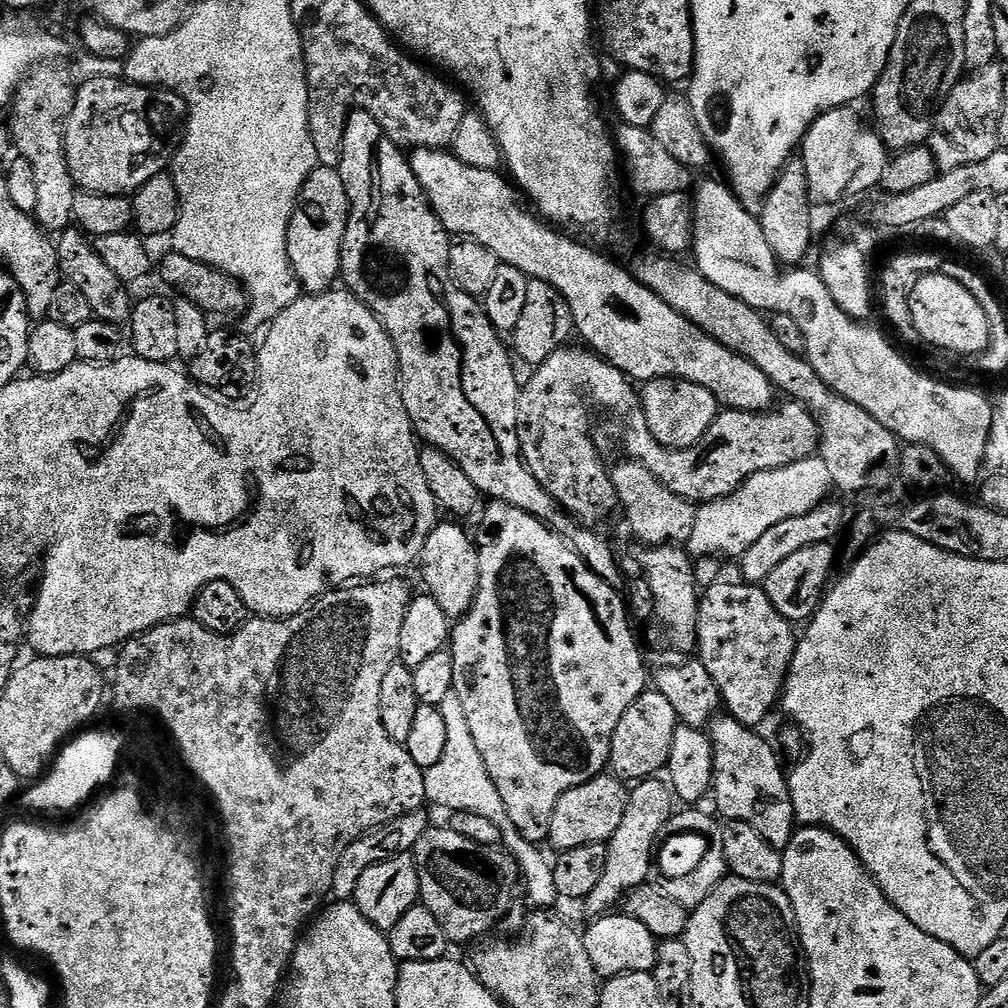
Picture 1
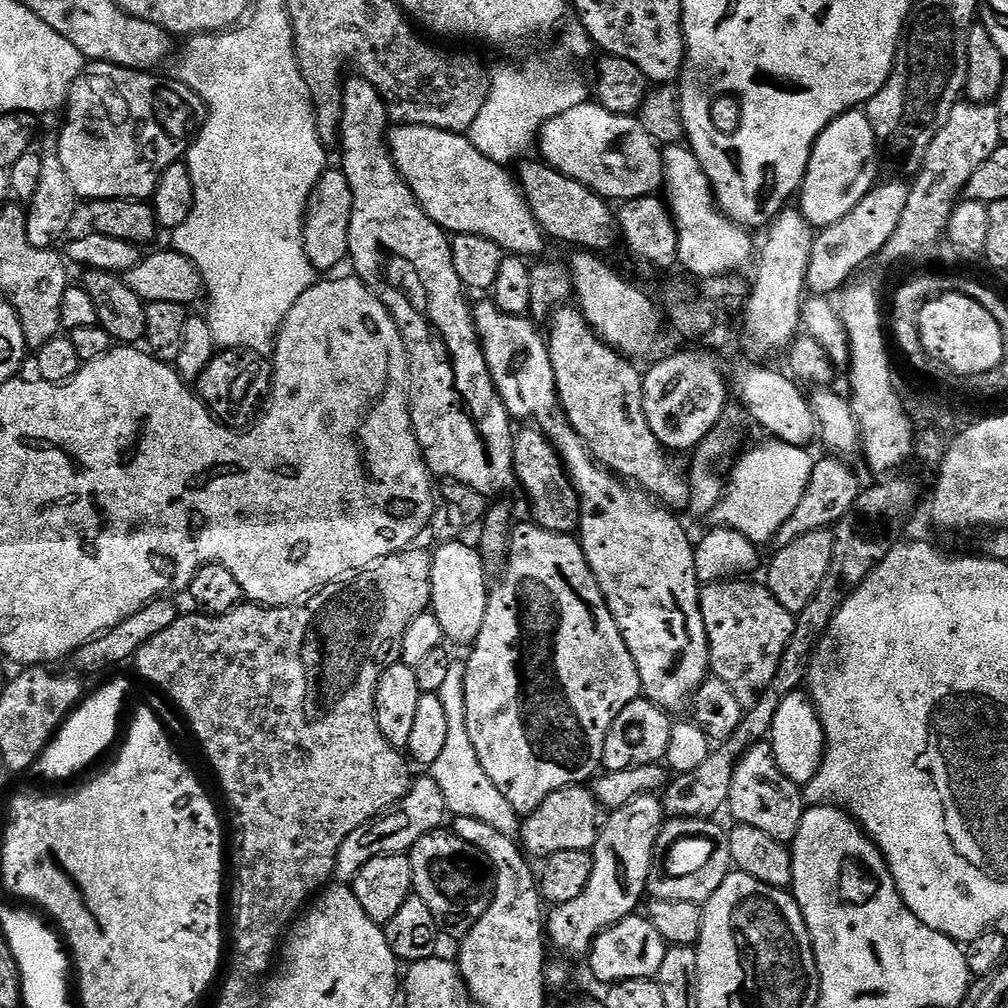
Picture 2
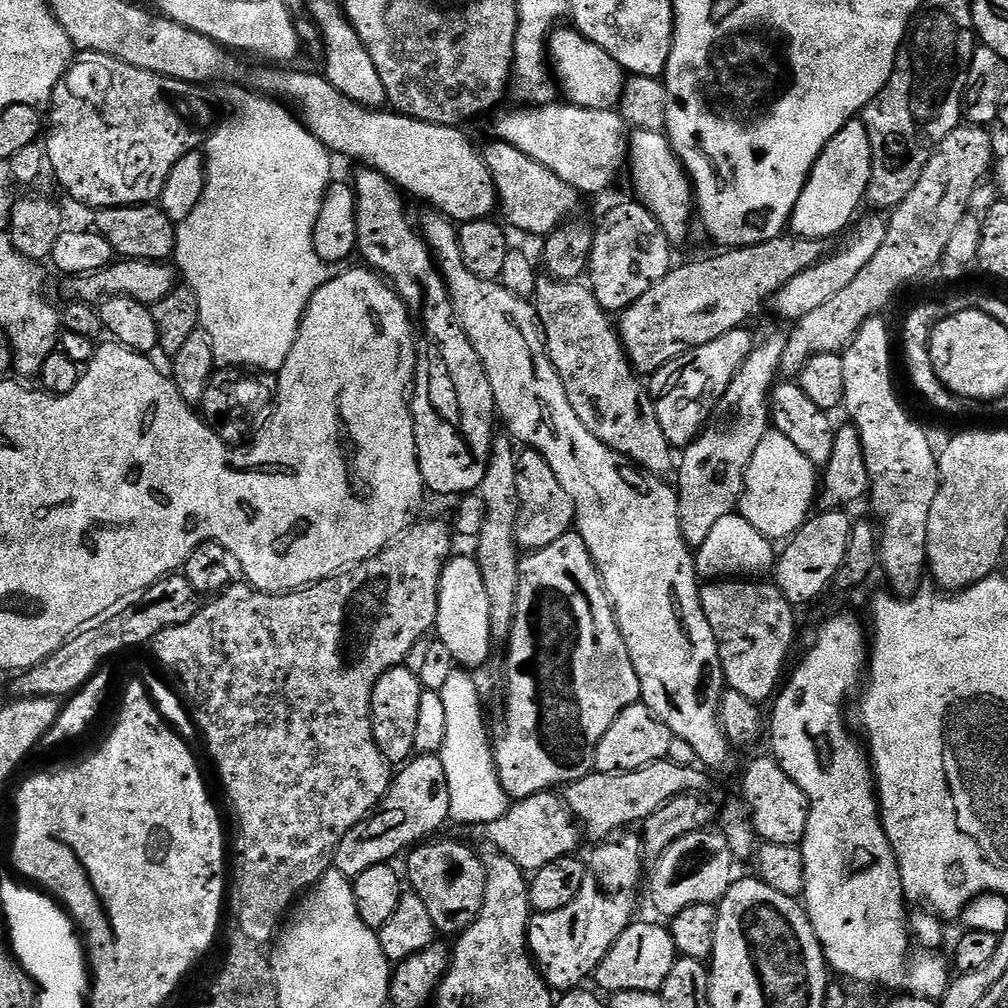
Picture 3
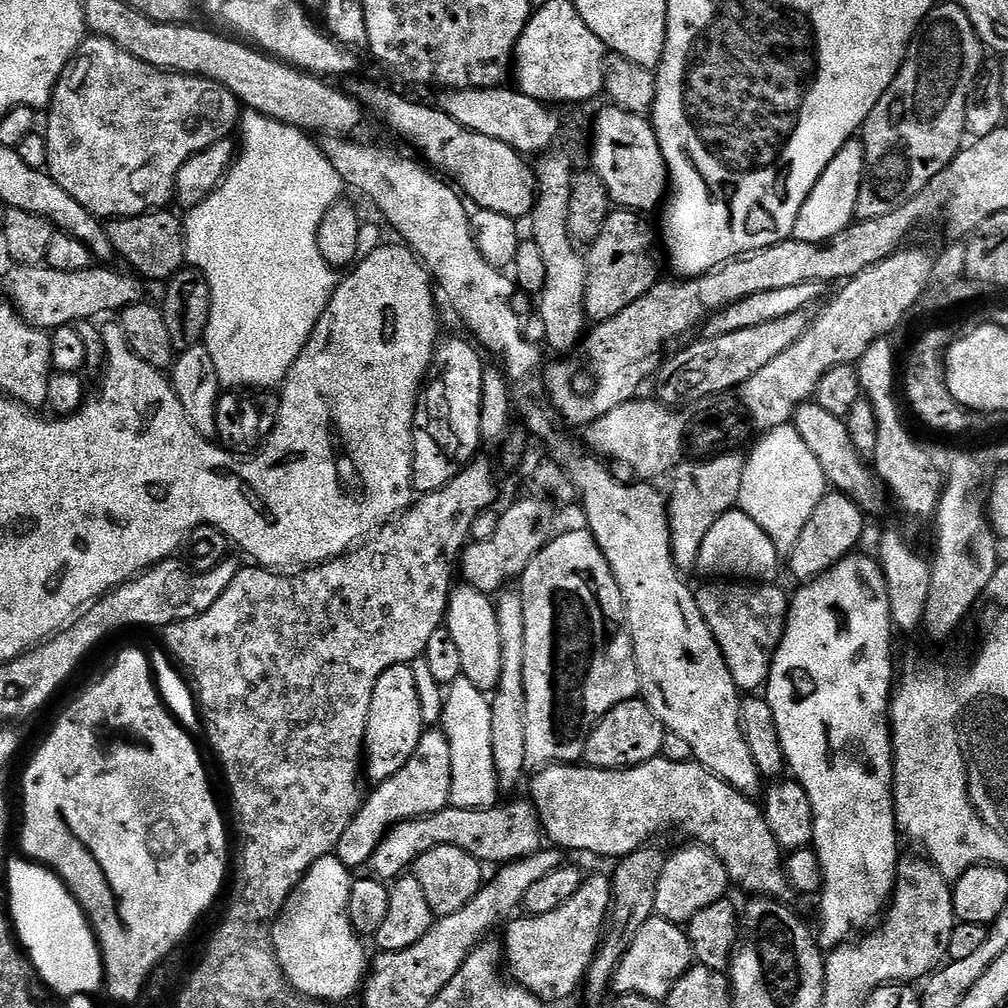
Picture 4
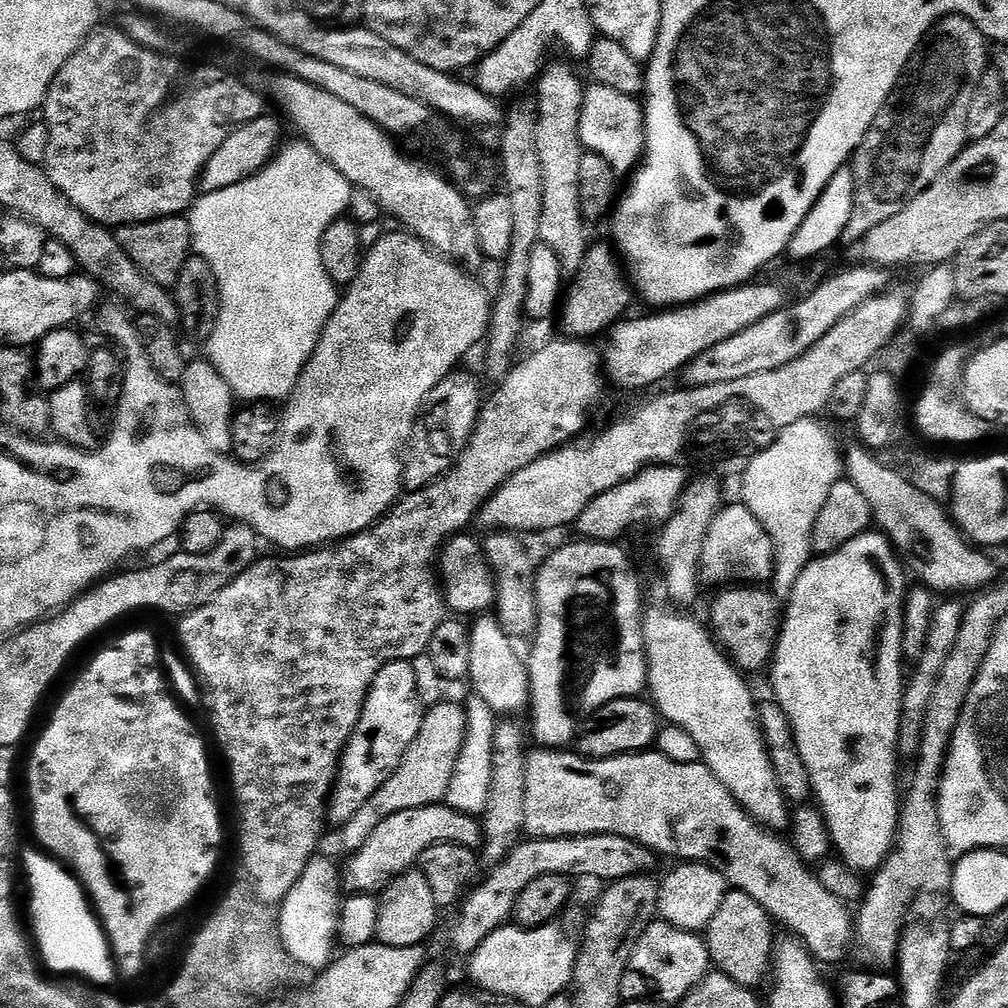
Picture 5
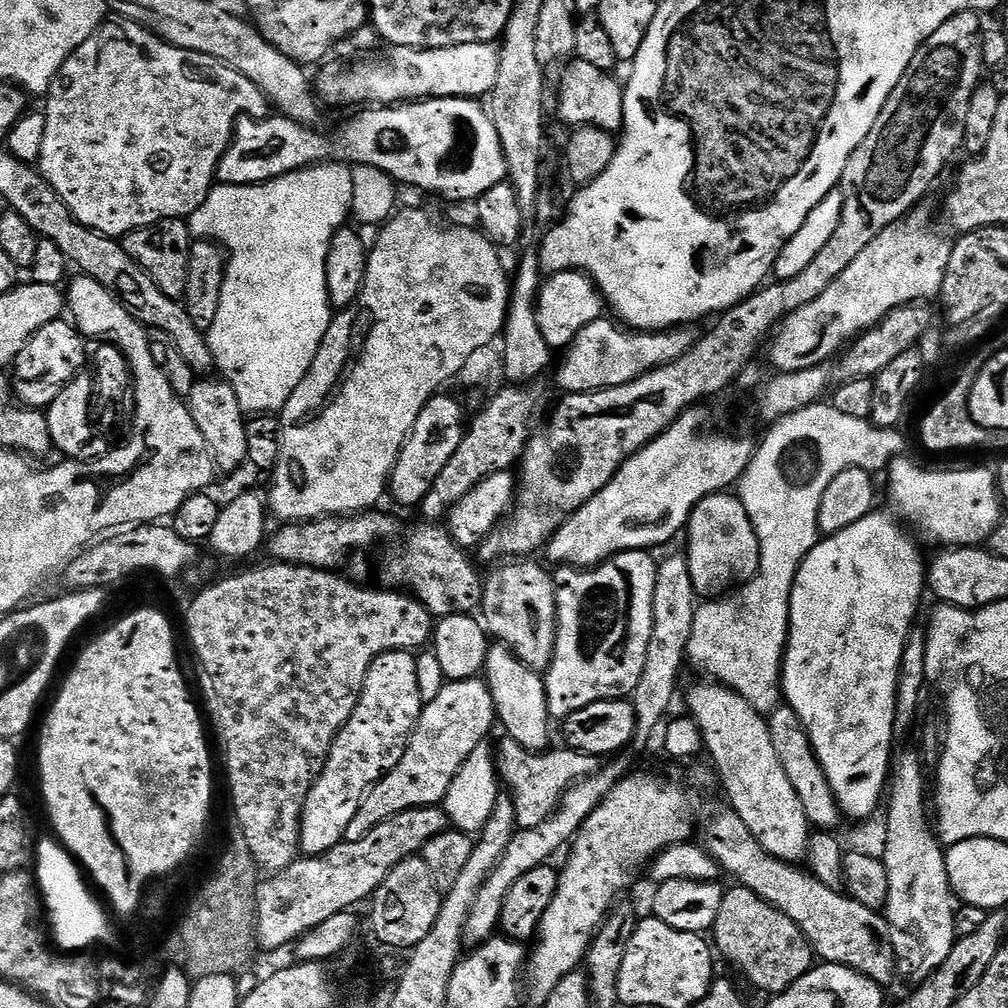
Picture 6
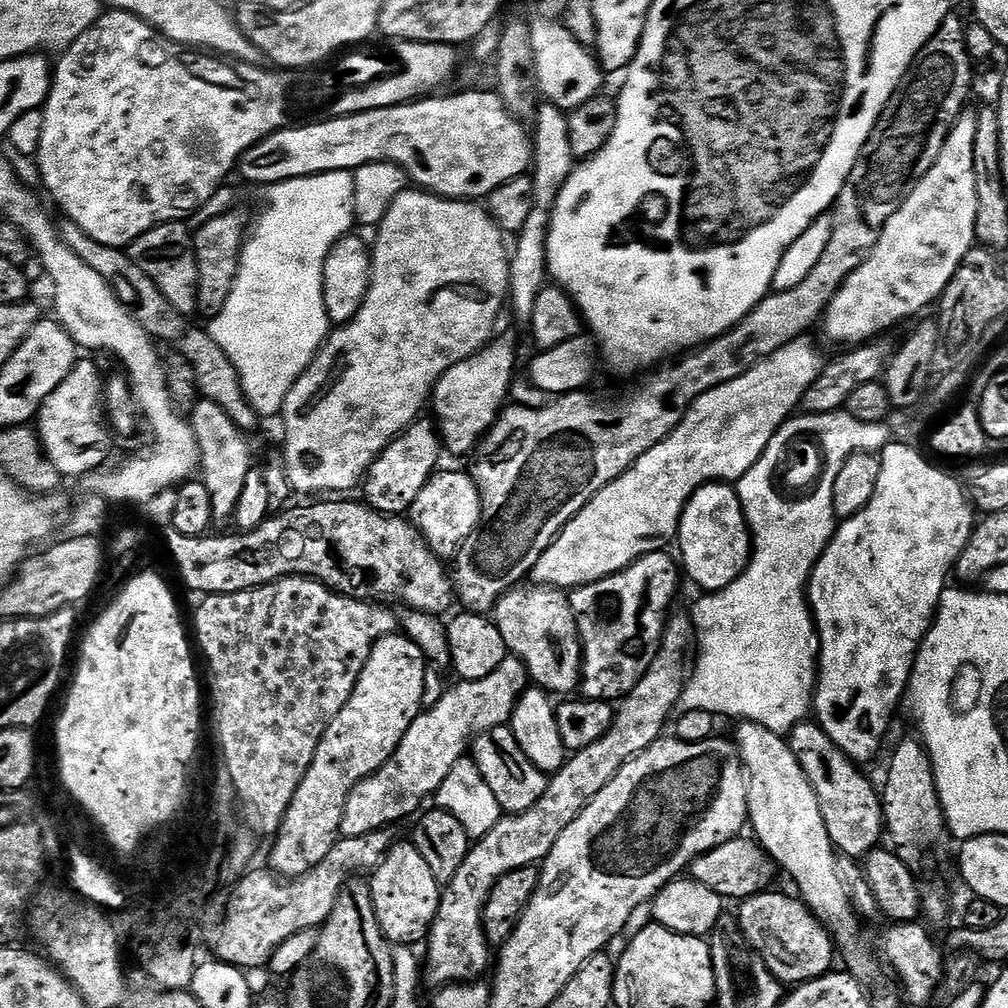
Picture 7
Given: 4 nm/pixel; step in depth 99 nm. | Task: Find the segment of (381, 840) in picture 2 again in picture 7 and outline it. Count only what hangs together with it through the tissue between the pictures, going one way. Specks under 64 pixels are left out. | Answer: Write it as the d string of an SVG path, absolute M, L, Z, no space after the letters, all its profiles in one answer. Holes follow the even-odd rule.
M510 654L504 659L502 666L494 670L494 674L486 674L486 678L481 680L456 682L453 688L451 685L435 706L421 711L420 716L414 718L410 730L406 730L398 750L394 750L391 758L377 772L358 782L354 790L350 790L350 798L346 798L346 810L342 814L341 837L358 838L377 832L380 828L396 826L399 820L404 820L407 816L415 817L425 807L424 800L431 801L442 786L442 782L446 782L450 770L454 770L454 762L465 759L474 737L495 728L505 727L511 721L514 706L529 684L526 666L517 656Z

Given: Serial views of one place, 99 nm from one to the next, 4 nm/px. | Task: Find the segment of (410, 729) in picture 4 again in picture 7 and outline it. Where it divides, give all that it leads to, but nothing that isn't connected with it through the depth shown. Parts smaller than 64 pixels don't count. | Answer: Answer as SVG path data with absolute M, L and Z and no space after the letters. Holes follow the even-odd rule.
M403 634L384 636L370 650L370 658L350 694L350 702L342 706L338 718L326 726L326 734L322 734L322 742L318 742L318 750L314 750L314 762L310 762L310 770L306 770L306 778L298 786L294 798L290 802L290 810L282 818L282 826L271 841L272 853L268 860L271 871L281 878L295 878L314 870L326 854L341 839L340 827L342 814L346 810L346 798L350 798L350 790L358 786L370 774L377 772L387 760L398 750L406 730L418 718L424 708L422 682L425 681L426 661L422 650L413 640Z

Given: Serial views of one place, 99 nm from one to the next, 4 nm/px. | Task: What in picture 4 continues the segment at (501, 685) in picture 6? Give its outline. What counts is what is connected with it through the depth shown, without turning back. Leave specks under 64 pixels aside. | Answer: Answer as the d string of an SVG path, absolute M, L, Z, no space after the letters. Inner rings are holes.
M460 586L448 598L446 627L462 657L463 676L470 678L478 690L493 693L502 674L502 641L498 635L498 614L493 597L467 586Z

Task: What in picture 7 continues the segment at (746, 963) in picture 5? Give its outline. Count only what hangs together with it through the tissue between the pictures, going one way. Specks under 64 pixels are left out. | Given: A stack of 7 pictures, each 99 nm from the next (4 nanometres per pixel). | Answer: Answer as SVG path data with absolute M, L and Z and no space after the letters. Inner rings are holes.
M765 890L749 900L739 901L740 935L759 954L770 974L774 974L781 985L804 984L833 971L832 959L837 959L838 948L828 929L816 919L803 900L776 891Z

